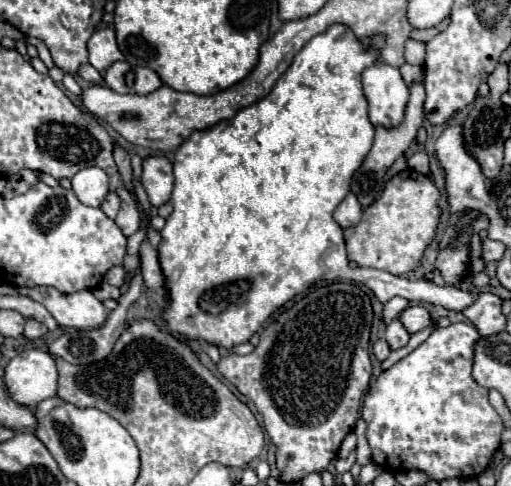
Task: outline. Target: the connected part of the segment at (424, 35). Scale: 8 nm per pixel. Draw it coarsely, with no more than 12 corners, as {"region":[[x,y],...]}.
{"region":[[445,24],[427,30],[413,30],[411,38],[429,42],[435,34],[445,28]]}

